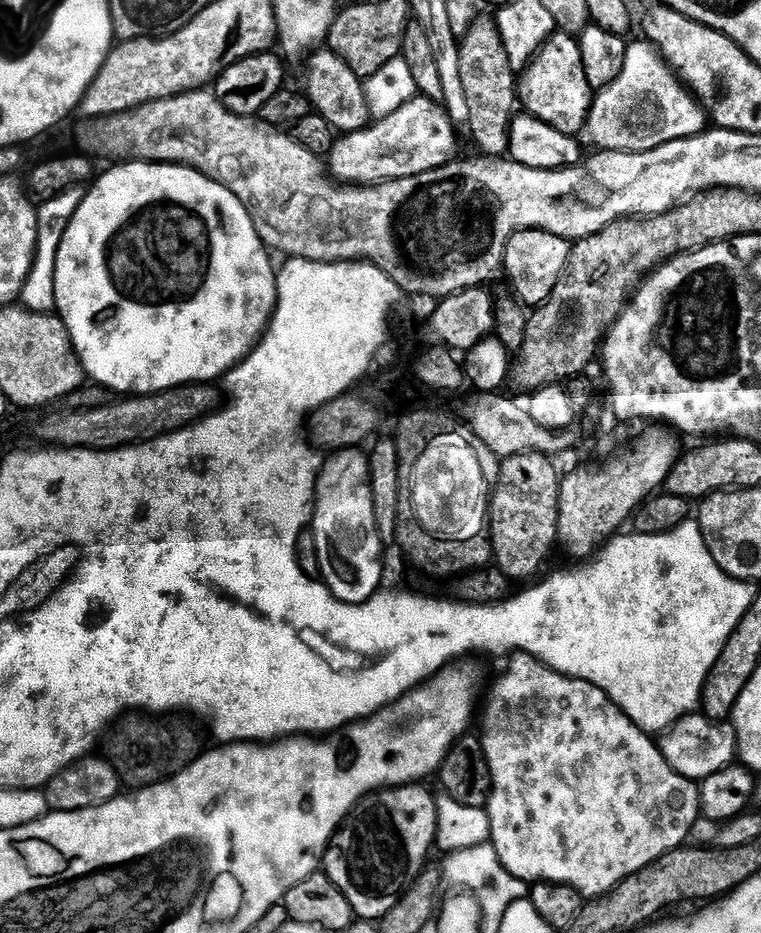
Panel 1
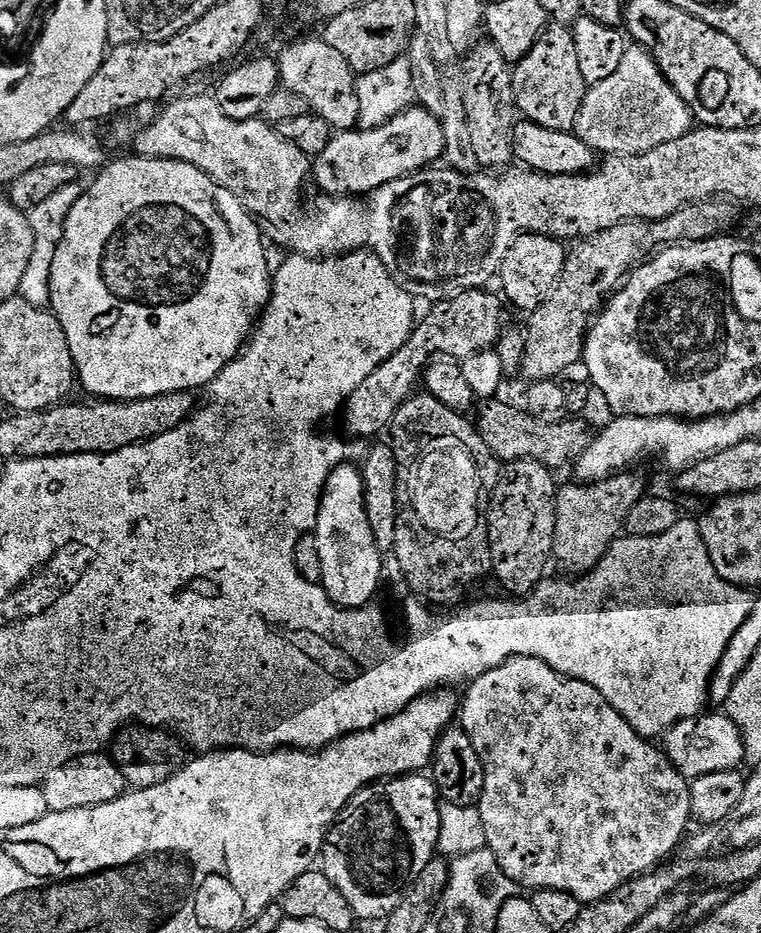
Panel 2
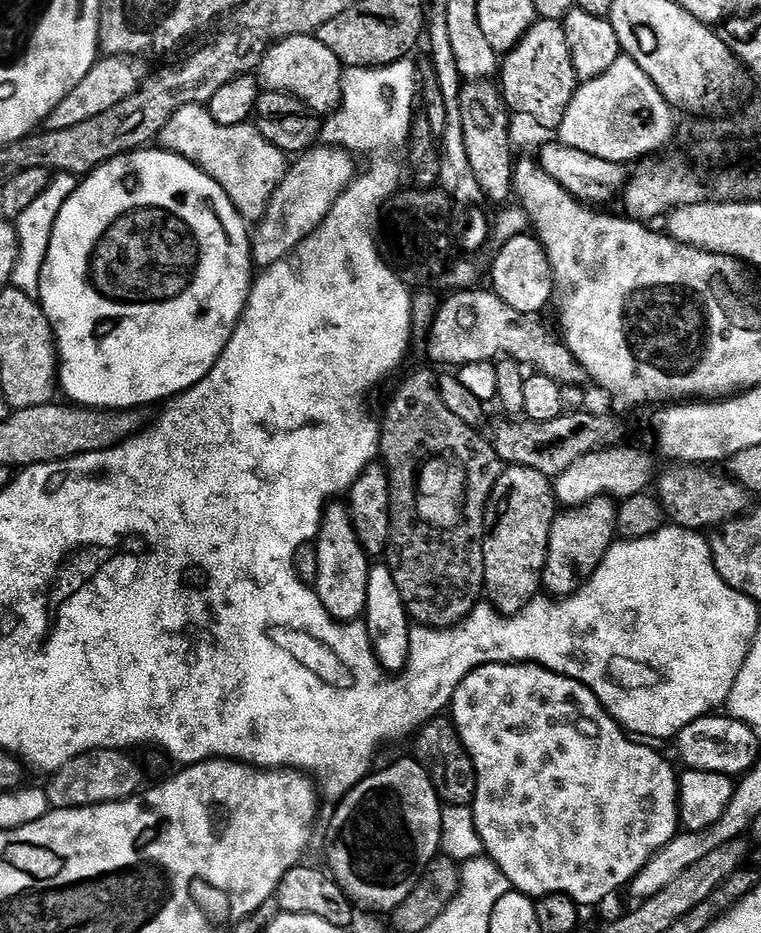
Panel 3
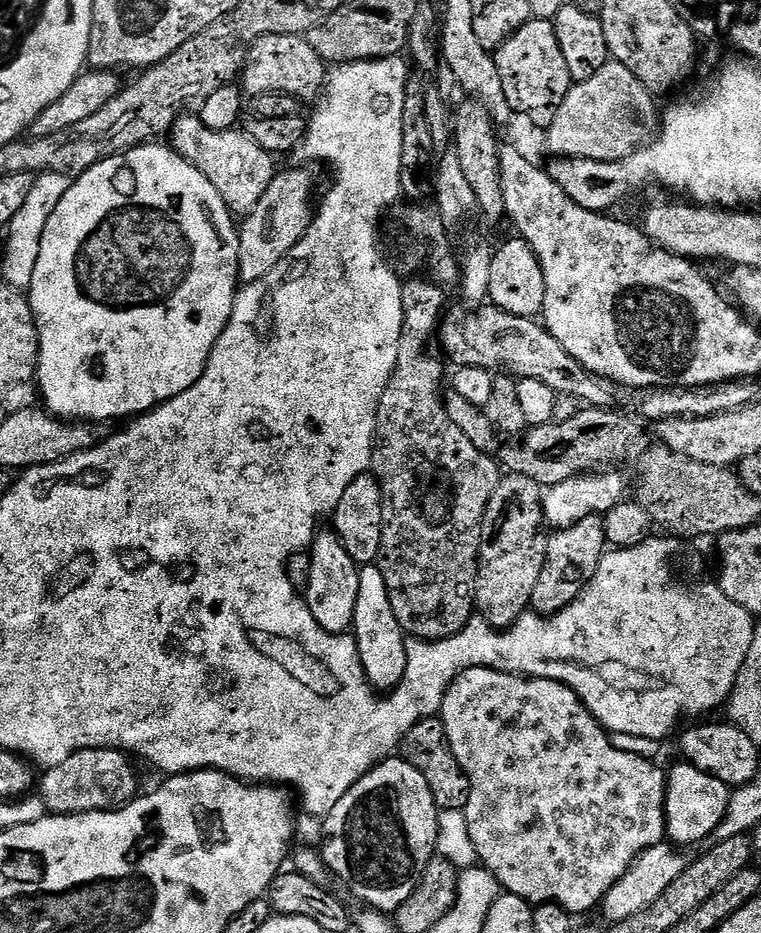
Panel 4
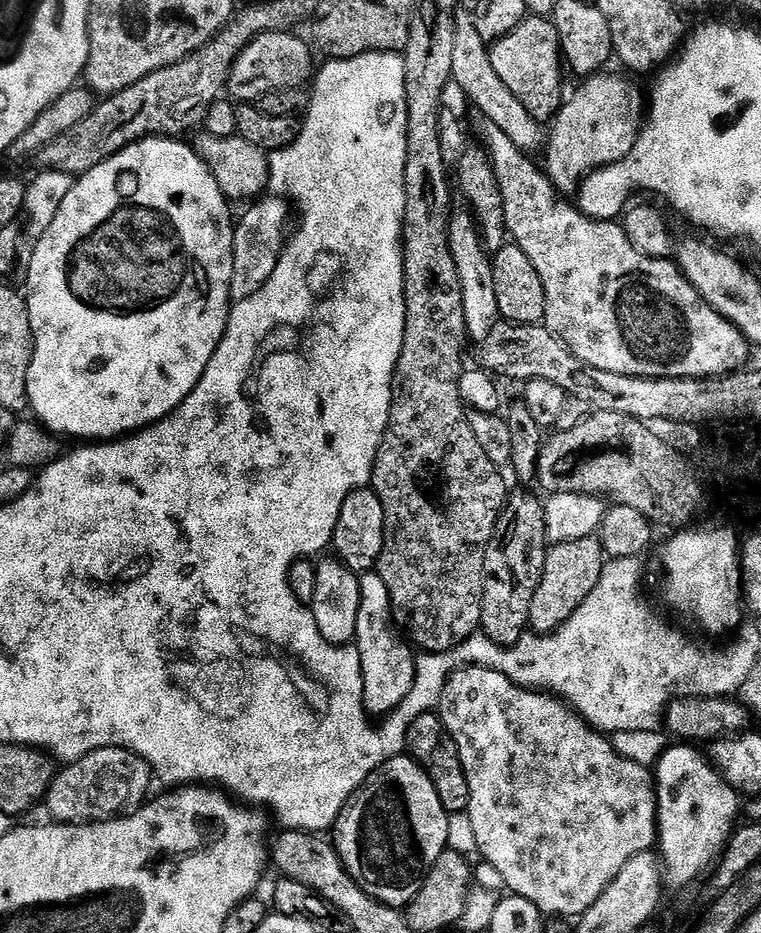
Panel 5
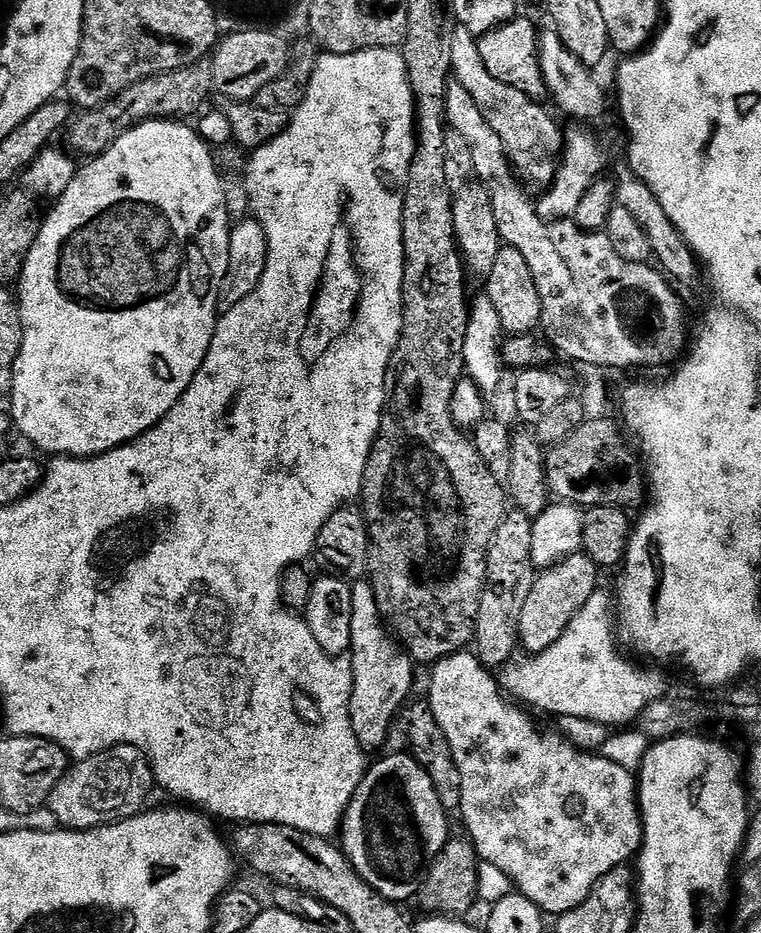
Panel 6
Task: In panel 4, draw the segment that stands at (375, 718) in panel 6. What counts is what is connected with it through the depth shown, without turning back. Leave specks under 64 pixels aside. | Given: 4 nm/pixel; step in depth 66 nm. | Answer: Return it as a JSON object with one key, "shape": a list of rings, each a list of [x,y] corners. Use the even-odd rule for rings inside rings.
{"shape":[[[376,564],[363,565],[360,570],[360,594],[356,607],[354,635],[356,645],[360,650],[362,664],[373,689],[399,688],[406,674],[410,644],[406,639],[400,619],[396,617],[396,611],[391,606],[391,594],[387,588],[386,578]]]}

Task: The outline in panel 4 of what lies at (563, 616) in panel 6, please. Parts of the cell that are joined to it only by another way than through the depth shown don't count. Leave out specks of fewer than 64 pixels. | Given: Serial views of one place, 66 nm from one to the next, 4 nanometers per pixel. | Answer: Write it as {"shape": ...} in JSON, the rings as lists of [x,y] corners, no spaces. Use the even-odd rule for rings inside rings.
{"shape":[[[599,515],[588,516],[584,521],[561,528],[552,532],[553,536],[546,540],[548,553],[544,559],[544,569],[540,575],[540,581],[536,587],[536,593],[532,595],[532,604],[545,613],[561,612],[566,606],[570,606],[584,593],[584,587],[594,578],[594,574],[600,568],[600,559],[604,557],[608,539],[604,533],[604,522]]]}

